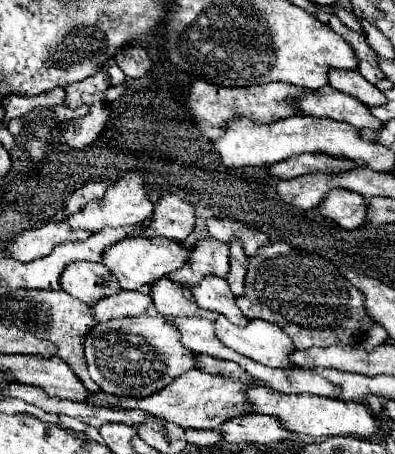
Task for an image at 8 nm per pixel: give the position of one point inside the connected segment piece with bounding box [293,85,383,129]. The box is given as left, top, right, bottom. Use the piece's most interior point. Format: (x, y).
(327, 102)

